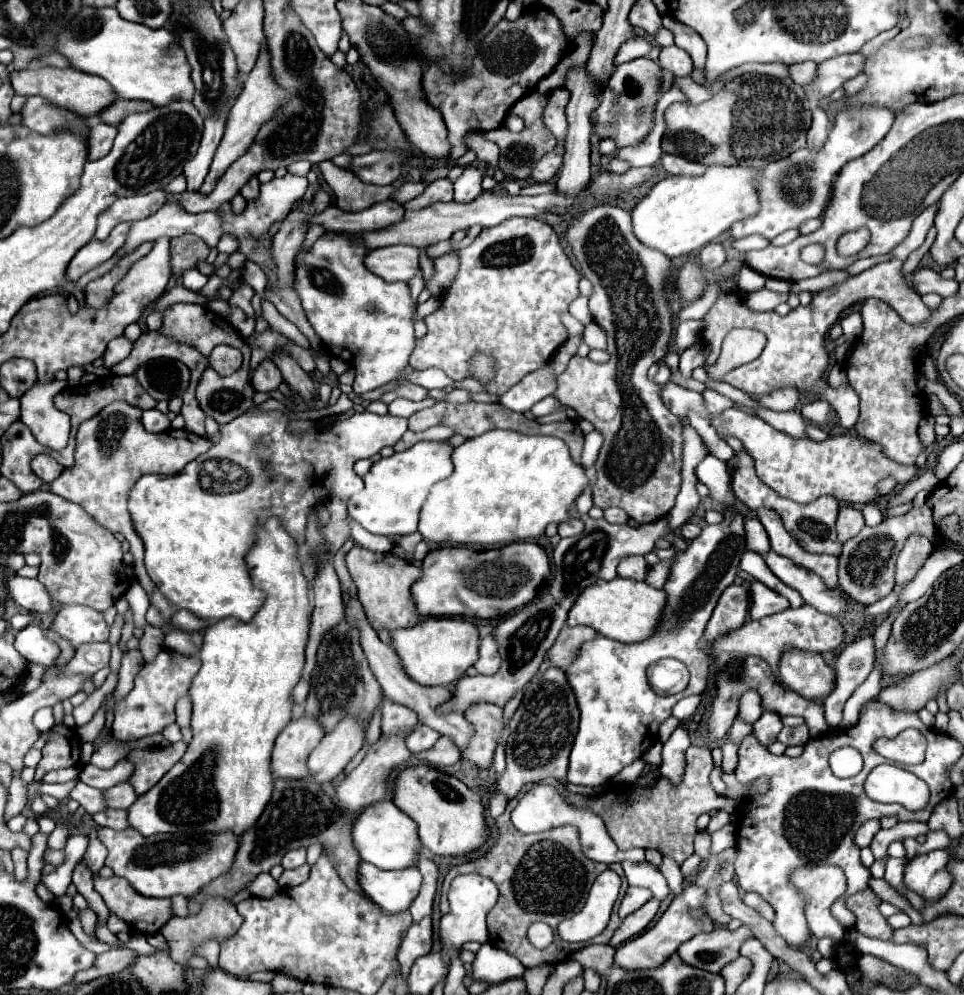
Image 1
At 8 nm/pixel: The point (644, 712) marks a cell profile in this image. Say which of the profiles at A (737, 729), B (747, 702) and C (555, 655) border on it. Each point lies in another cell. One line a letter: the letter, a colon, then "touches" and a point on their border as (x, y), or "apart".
A: apart
B: apart
C: touches (580, 648)

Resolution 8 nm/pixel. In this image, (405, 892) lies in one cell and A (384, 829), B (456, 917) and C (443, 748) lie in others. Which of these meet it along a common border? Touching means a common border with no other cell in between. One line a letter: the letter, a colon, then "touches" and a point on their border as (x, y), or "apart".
A: touches (387, 869)
B: apart
C: apart

